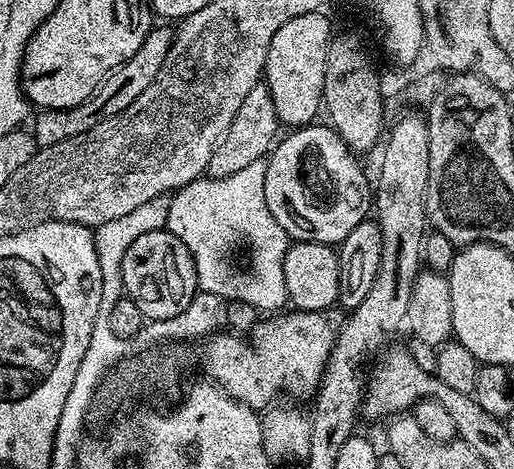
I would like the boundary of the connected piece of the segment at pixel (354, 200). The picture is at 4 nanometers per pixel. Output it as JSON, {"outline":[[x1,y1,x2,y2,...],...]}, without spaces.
{"outline":[[319,124,292,128,288,132,291,134,270,150,266,158,265,200,270,214,292,242,316,241,335,247,353,231,353,227,357,227,357,223,368,220,373,209,373,185,370,180,367,182,367,173,359,166,360,158,343,142,341,135,330,124]]}

